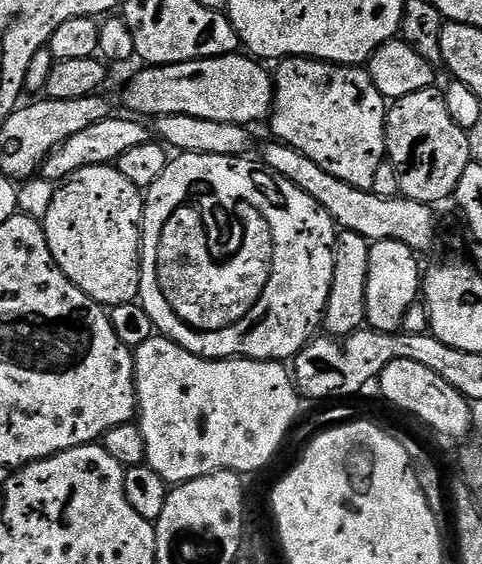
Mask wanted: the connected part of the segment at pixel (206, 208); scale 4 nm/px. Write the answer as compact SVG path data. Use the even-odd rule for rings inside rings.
M176 154L174 158L168 162L165 173L161 173L161 177L157 177L157 181L153 181L153 185L146 188L145 191L145 198L143 200L143 226L141 228L141 262L139 264L138 302L142 303L145 313L149 313L149 317L153 321L156 332L158 332L162 338L172 339L174 343L181 345L181 349L185 349L194 355L199 355L202 359L294 360L297 354L302 351L312 339L316 338L317 332L320 330L323 314L325 313L325 305L329 301L329 289L333 285L333 261L335 260L336 234L337 228L333 220L329 217L329 213L325 213L325 209L321 209L321 205L317 205L317 201L313 201L313 197L309 197L309 193L297 189L297 185L293 185L293 181L289 181L285 177L281 177L277 172L271 171L268 167L263 166L262 162L255 160L254 163L251 157L240 157L238 155L234 155L233 157L217 157L216 155Z

